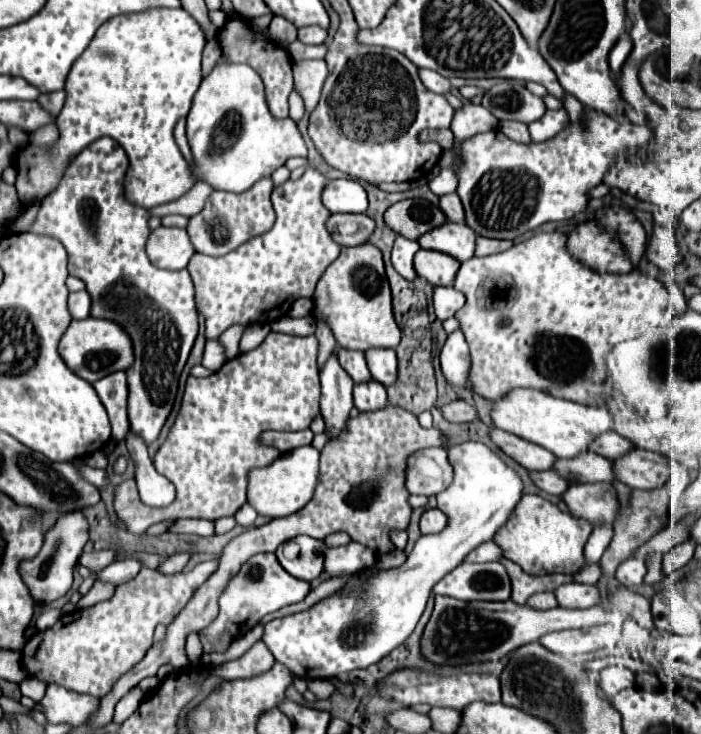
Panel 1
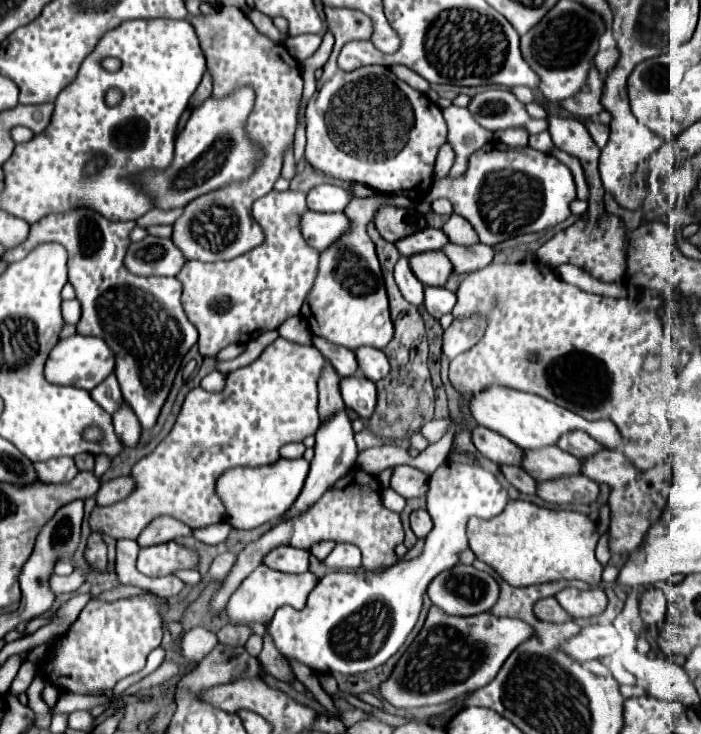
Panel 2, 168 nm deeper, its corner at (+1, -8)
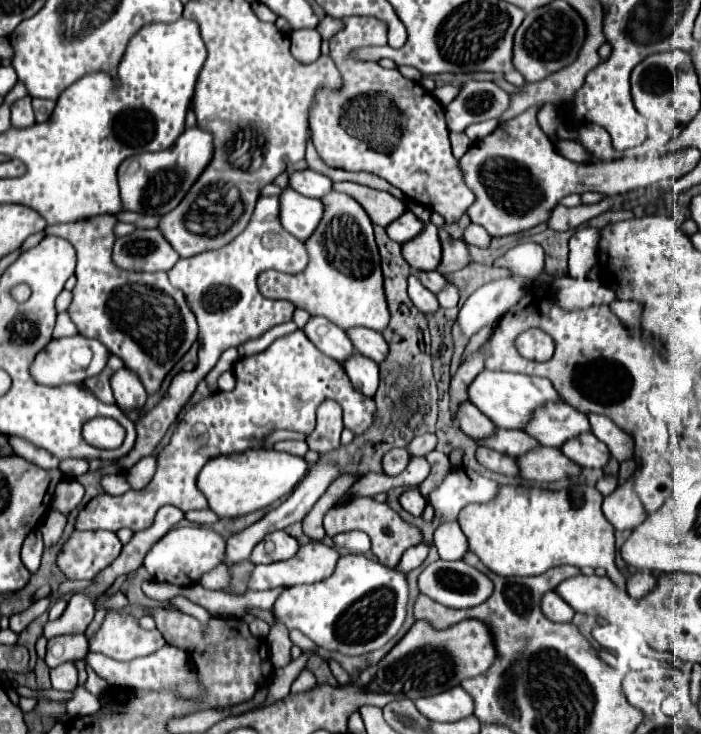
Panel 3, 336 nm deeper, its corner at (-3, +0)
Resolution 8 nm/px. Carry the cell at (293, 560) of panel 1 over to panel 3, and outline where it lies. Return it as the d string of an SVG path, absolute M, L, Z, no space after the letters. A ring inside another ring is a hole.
M274 531L254 547L250 561L252 563L286 561L286 559L292 559L298 553L298 549L300 549L300 543L294 537L290 537L286 531Z

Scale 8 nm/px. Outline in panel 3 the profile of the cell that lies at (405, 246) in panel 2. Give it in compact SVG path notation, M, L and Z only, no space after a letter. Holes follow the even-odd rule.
M406 211L400 219L396 219L396 223L388 225L388 237L392 237L396 243L406 243L408 239L414 239L416 235L420 235L424 231L424 223L412 213Z

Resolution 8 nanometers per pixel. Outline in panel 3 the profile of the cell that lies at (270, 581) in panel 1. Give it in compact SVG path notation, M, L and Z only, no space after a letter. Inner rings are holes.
M312 541L300 547L300 555L296 555L296 559L256 565L250 575L248 589L262 591L324 581L328 575L332 575L338 557L340 555L334 547Z

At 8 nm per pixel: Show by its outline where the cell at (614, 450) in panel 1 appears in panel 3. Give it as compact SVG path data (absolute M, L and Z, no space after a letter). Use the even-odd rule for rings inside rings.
M564 401L544 407L544 411L536 415L536 423L528 429L530 435L536 435L536 439L548 447L562 447L566 441L588 431L588 417Z

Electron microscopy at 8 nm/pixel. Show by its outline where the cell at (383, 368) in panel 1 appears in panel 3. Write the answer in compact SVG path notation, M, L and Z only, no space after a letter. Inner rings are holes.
M354 327L352 331L346 331L346 333L352 339L352 345L360 355L364 355L376 363L382 363L386 359L388 343L384 341L384 337L380 333L368 331L362 327Z

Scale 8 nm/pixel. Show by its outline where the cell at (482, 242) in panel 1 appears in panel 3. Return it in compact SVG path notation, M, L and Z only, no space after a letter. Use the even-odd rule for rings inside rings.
M440 229L440 243L442 243L442 263L438 267L438 273L448 275L460 271L472 261L468 245L460 239L452 239L444 229Z

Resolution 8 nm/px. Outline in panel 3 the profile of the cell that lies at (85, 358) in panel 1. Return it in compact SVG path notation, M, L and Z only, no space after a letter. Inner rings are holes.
M72 335L72 337L62 337L62 339L52 339L44 351L40 351L32 363L32 377L38 383L56 387L64 383L82 383L88 377L100 375L108 363L110 351L100 343L98 339L90 339L84 335Z

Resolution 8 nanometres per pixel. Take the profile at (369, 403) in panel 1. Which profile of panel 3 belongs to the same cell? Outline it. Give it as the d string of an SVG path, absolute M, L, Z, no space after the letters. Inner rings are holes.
M354 353L348 363L344 363L346 375L350 377L356 391L360 391L364 397L374 397L378 389L378 365L370 359L364 359L362 355Z

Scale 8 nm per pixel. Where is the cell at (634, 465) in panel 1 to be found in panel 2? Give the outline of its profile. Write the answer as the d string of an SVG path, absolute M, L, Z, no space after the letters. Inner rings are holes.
M604 449L600 451L600 455L594 455L594 459L582 459L582 461L584 461L584 475L588 479L596 483L606 483L610 487L626 485L638 477L638 471L620 451Z

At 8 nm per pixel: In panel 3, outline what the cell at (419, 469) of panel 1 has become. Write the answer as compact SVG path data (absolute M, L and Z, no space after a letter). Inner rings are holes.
M392 449L382 459L382 469L386 475L400 475L408 467L408 451L406 449Z

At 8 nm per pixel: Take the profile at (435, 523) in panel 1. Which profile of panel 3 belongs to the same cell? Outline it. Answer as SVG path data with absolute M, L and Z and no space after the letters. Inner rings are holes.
M408 489L400 495L400 505L412 513L414 517L422 517L424 509L426 509L426 499L422 497L422 493L418 489Z

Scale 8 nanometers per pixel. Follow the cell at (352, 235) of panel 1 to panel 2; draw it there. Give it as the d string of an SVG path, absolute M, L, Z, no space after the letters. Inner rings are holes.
M308 209L304 217L300 217L300 233L316 251L330 247L330 243L348 231L348 225L350 223L344 213L316 213Z

